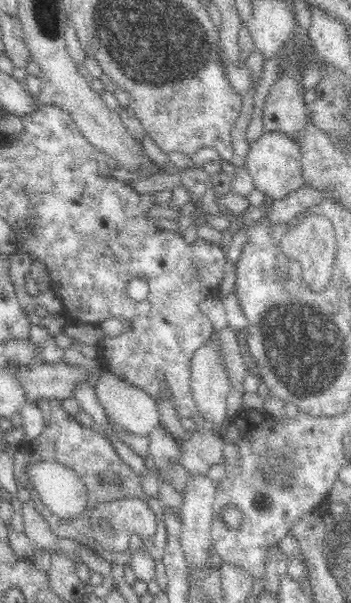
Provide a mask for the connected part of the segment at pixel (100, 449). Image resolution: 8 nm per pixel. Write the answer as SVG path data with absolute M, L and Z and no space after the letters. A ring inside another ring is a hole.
M40 398L35 402L41 411L44 422L41 434L30 442L29 463L32 466L39 462L55 462L72 468L85 481L89 489L87 506L95 508L99 503L115 502L121 498L138 498L147 501L147 504L157 516L163 516L166 506L159 496L150 497L143 491L139 475L135 470L117 453L115 447L107 437L98 429L90 428L79 423L73 415L67 413L63 407L63 401L59 399ZM95 476L102 476L104 484L99 485ZM117 480L124 482L124 487L117 487Z

